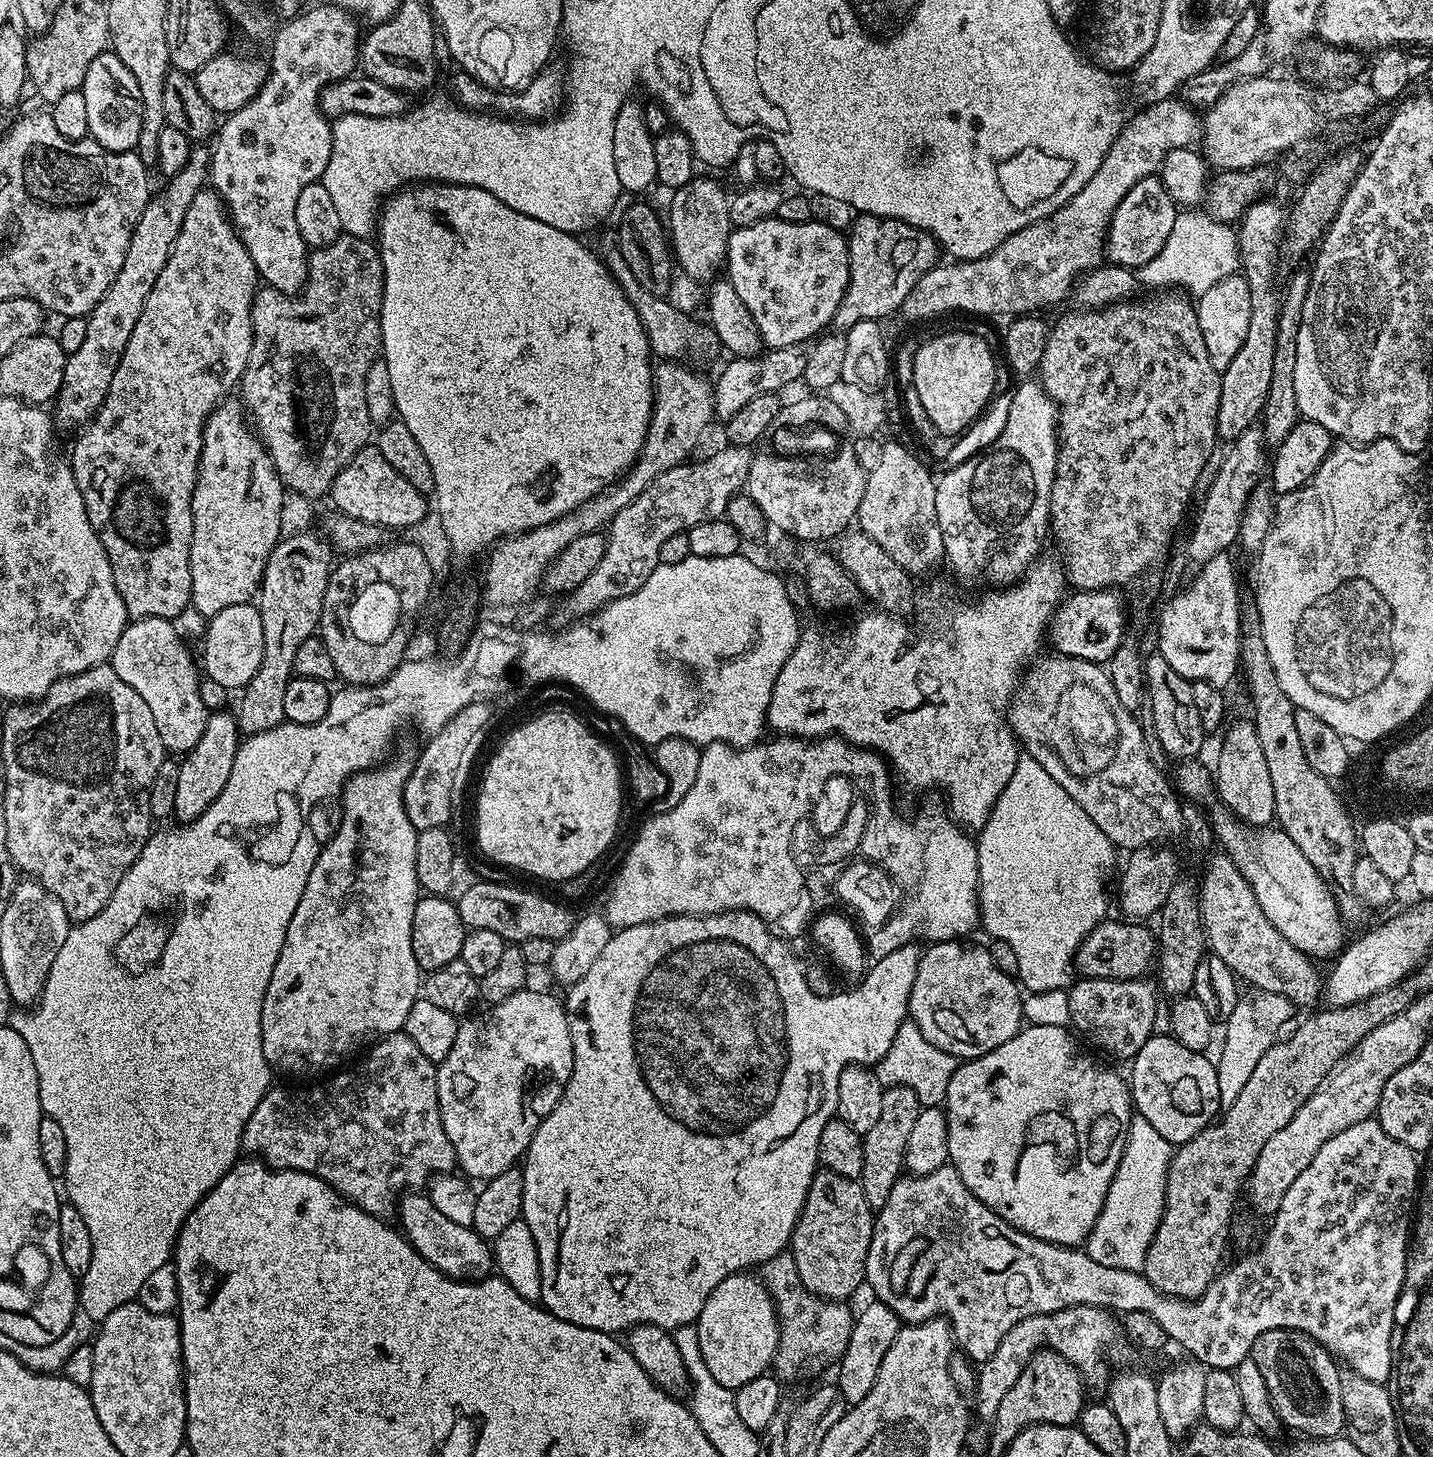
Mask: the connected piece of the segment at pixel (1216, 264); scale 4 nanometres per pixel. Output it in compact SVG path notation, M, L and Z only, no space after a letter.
M1200 210L1179 211L1162 250L1148 263L1135 269L1137 281L1153 288L1180 287L1194 296L1204 294L1216 282L1239 269L1240 246L1237 231Z

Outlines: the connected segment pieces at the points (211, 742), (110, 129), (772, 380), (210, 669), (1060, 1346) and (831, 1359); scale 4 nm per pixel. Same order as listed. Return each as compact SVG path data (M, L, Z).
M231 711L216 712L209 715L206 730L202 730L202 738L198 738L198 746L194 746L179 761L178 786L175 787L175 801L172 816L180 822L197 820L222 794L222 786L230 779L230 770L234 770L234 758L240 749L242 733L236 724L235 715Z
M105 50L98 54L98 58L94 58L90 70L86 70L82 91L86 98L86 115L90 121L88 136L111 152L133 151L142 134L142 102L134 74L122 66L115 52Z
M803 345L773 348L755 357L735 357L730 360L713 383L715 410L713 415L722 422L727 422L753 398L762 394L779 393L780 389L803 377L807 351Z
M252 602L238 606L226 606L226 610L218 610L218 614L211 616L207 624L208 629L204 632L203 675L207 679L209 676L220 688L243 689L244 685L250 682L250 678L254 678L254 674L262 662L262 614L259 607Z
M1070 1306L1052 1314L1034 1314L1030 1318L1022 1318L1022 1322L1011 1327L1006 1338L998 1342L998 1350L994 1350L994 1354L990 1354L990 1358L979 1365L980 1373L975 1373L974 1376L976 1408L985 1414L996 1412L998 1402L1002 1402L1006 1390L1010 1390L1010 1386L1018 1382L1018 1374L1022 1374L1026 1362L1030 1362L1032 1355L1041 1348L1062 1354L1062 1358L1080 1369L1085 1377L1091 1378L1109 1375L1108 1364L1104 1359L1119 1344L1122 1344L1122 1324L1107 1308Z
M791 1251L779 1252L774 1258L770 1258L763 1265L762 1279L768 1293L772 1295L772 1302L776 1305L776 1319L780 1321L780 1337L776 1347L776 1359L774 1361L774 1372L781 1381L796 1380L807 1372L816 1372L827 1364L835 1365L842 1358L846 1346L850 1342L852 1333L852 1322L854 1319L853 1309L848 1309L847 1303L839 1300L829 1300L810 1291L798 1278L796 1263Z

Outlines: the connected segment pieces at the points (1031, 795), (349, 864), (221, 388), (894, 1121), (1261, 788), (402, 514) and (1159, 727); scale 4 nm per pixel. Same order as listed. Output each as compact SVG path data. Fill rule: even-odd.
M1021 755L1020 761L1014 766L1014 774L1010 774L1010 780L1006 782L996 801L992 804L992 808L1028 808L1028 816L1016 816L1016 844L992 844L992 840L988 840L988 836L992 836L992 819L989 816L986 818L986 822L978 829L978 834L984 838L984 844L976 840L978 878L980 879L978 889L980 898L979 923L982 928L984 924L984 928L989 932L989 937L992 940L1007 942L1013 948L1014 954L1018 958L1016 976L1019 983L1028 992L1058 990L1059 988L1067 989L1073 983L1074 961L1078 946L1087 938L1090 930L1109 915L1108 896L1104 893L1104 879L1107 878L1108 871L1112 868L1112 852L1114 853L1114 845L1110 842L1110 838L1106 838L1106 834L1102 834L1102 830L1098 830L1098 826L1094 826L1094 821L1089 816L1085 816L1082 806L1078 806L1078 802L1074 802L1074 798L1070 798L1070 794L1066 794L1066 790L1062 790L1062 786L1058 786L1058 782L1054 782L1054 778L1046 778L1046 782L1028 782L1028 778L1032 778L1032 776L1045 775L1042 774L1042 770L1038 770L1038 765L1040 763L1033 756Z
M411 755L394 756L387 762L381 763L375 770L365 770L349 776L342 786L342 795L338 800L341 804L340 825L337 826L336 833L325 844L323 841L322 847L317 851L314 870L310 870L310 878L306 878L306 890L302 894L302 902L298 902L298 910L294 910L294 918L290 918L290 926L286 926L286 942L282 942L282 954L278 954L278 962L274 962L274 974L270 974L270 986L266 986L266 998L262 1002L260 1015L262 1054L266 1054L268 1067L277 1073L285 1072L288 1076L316 1076L327 1068L335 1069L337 1067L335 1064L339 1060L346 1059L351 1052L359 1053L361 1049L379 1040L380 1037L401 1031L406 1022L406 1014L410 1014L410 1006L414 1006L414 1002L421 999L422 973L412 949L414 906L422 895L418 874L414 870L417 831L414 826L410 826L410 818L406 814L404 805L404 787L412 773L414 760Z
M201 190L194 194L194 202L190 202L186 210L186 218L182 218L182 230L178 230L178 238L170 250L170 258L166 262L162 274L158 274L158 282L154 282L154 290L150 290L150 298L146 298L146 306L142 306L142 318L138 318L138 326L134 326L134 334L130 342L126 342L126 350L120 359L118 370L114 370L114 382L110 382L110 390L96 411L96 419L83 425L80 437L72 448L70 463L72 473L78 482L78 490L82 490L82 502L86 502L86 514L90 518L90 526L98 534L106 554L110 558L110 566L114 574L114 586L118 586L118 594L122 594L122 602L126 606L129 617L143 618L157 616L163 620L175 621L184 611L189 611L192 603L192 579L190 578L190 542L192 541L192 499L196 485L196 468L200 465L202 454L202 438L204 427L210 414L229 395L228 392L237 387L240 377L246 370L246 362L252 345L252 299L258 291L256 267L241 242L235 228L226 215L226 205L215 190Z
M885 1087L882 1096L882 1114L878 1122L863 1136L862 1174L858 1177L866 1202L874 1212L886 1204L890 1190L896 1184L904 1168L906 1139L917 1121L922 1107L910 1087Z
M1248 718L1236 720L1227 728L1228 725L1223 729L1224 741L1220 744L1214 767L1214 791L1219 803L1246 824L1271 825L1276 814L1274 786L1270 783L1270 770L1262 754L1262 745L1258 742L1258 730Z
M375 446L361 448L355 458L347 464L334 478L330 501L336 507L337 513L349 516L362 522L379 524L381 529L412 528L424 520L424 515L430 512L430 504L425 493L414 490Z
M1158 654L1149 655L1144 662L1144 686L1147 707L1152 707L1152 728L1156 731L1156 740L1160 748L1176 762L1188 762L1200 752L1206 733L1202 718L1198 718L1198 709L1194 706L1192 681L1182 678L1166 658Z

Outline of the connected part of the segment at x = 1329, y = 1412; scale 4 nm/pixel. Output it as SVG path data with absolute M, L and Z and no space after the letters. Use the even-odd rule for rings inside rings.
M1289 1328L1258 1334L1250 1358L1258 1362L1258 1374L1266 1382L1268 1397L1281 1425L1301 1432L1301 1437L1329 1440L1344 1431L1342 1386L1337 1361L1316 1340Z

